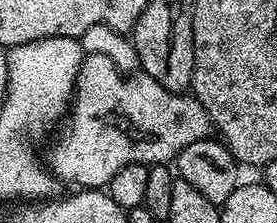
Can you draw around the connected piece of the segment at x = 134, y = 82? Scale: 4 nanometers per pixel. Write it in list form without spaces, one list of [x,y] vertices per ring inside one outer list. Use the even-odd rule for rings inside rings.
[[[94,52],[84,57],[68,120],[69,125],[61,132],[61,141],[49,152],[47,164],[58,181],[77,184],[73,186],[81,190],[104,189],[111,178],[115,178],[116,172],[128,164],[169,164],[187,146],[191,146],[191,142],[208,140],[214,131],[207,110],[203,110],[196,96],[167,90],[159,86],[155,78],[144,74],[123,73],[117,69],[115,62],[111,62],[111,58]]]

